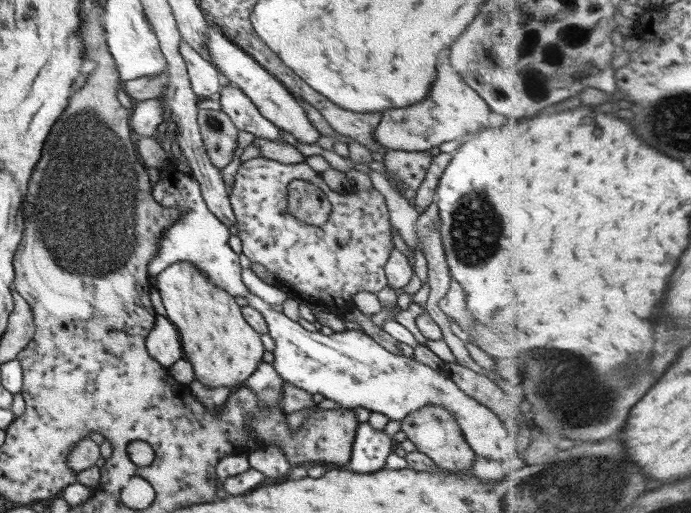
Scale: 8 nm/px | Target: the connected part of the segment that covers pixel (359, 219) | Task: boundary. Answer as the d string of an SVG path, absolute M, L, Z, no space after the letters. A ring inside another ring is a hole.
M256 157L249 159L248 161L242 162L239 166L236 175L234 176L234 187L229 195L229 200L231 203L231 208L234 211L236 222L238 226L238 235L242 241L242 253L248 257L254 264L262 264L264 268L267 268L268 274L272 274L272 281L276 286L284 286L284 290L288 290L288 295L297 299L297 295L300 294L300 298L316 298L315 302L319 308L324 307L329 312L335 312L339 316L344 316L346 311L353 309L353 296L356 293L366 290L366 292L377 293L382 290L387 285L387 278L385 275L385 264L390 256L390 252L394 247L392 242L392 225L389 219L389 211L387 210L387 205L385 204L385 199L382 197L380 192L377 192L374 187L368 188L368 190L357 190L351 189L348 192L341 194L331 190L322 176L320 176L316 171L314 171L306 162L294 163L294 164L282 164L281 162L276 162L275 160L268 160L264 157ZM295 180L304 180L316 184L318 188L321 188L327 198L331 203L331 213L328 215L328 220L322 226L312 226L304 224L304 221L300 221L299 218L294 217L289 209L287 208L288 203L288 189L287 186L290 182Z

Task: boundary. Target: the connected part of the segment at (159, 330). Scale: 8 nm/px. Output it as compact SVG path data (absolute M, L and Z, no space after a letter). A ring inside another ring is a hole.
M156 315L153 329L148 333L145 346L148 354L167 370L180 358L184 358L178 330L168 318L162 315Z

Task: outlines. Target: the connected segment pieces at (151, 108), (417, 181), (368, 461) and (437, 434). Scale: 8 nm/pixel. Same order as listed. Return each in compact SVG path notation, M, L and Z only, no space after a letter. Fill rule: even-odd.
M149 99L136 103L131 111L129 126L139 135L155 137L156 128L164 122L166 108L165 100Z
M386 150L383 157L386 170L384 176L401 196L413 203L431 162L432 154L429 151ZM389 177L393 178L392 182L389 181Z
M368 422L359 423L356 429L354 444L352 445L352 455L348 461L348 470L358 472L358 474L368 474L368 472L378 472L386 465L386 458L392 453L391 436L384 430L376 430Z
M440 405L422 406L402 420L401 429L407 438L416 445L417 450L429 456L440 470L456 473L471 471L477 454L466 442L460 425L456 422L450 409L445 409Z

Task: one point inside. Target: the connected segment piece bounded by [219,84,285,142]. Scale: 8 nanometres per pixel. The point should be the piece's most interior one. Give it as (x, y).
(245, 116)

